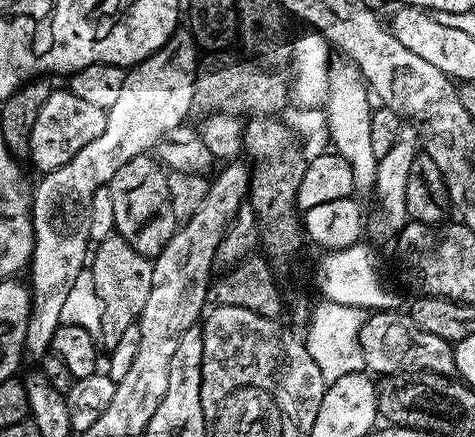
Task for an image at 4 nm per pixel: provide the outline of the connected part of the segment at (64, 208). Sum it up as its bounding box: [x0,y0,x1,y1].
[24,30,198,362]

